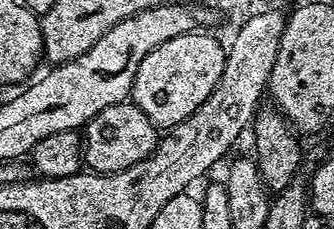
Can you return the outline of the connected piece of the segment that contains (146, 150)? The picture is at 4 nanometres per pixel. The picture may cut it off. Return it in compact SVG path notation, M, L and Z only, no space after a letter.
M124 101L117 105L109 105L109 109L101 109L101 113L97 113L97 117L93 117L87 123L82 162L86 166L88 163L91 166L88 168L95 173L129 169L129 165L137 165L137 161L153 154L156 142L155 124L136 103Z

